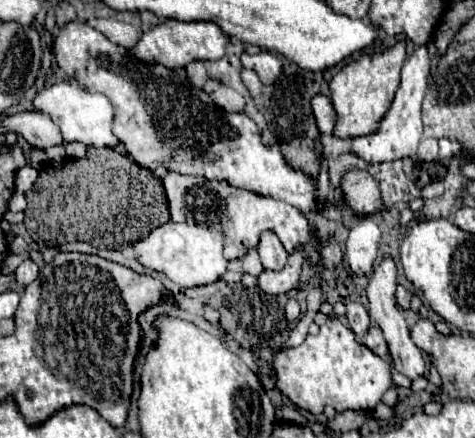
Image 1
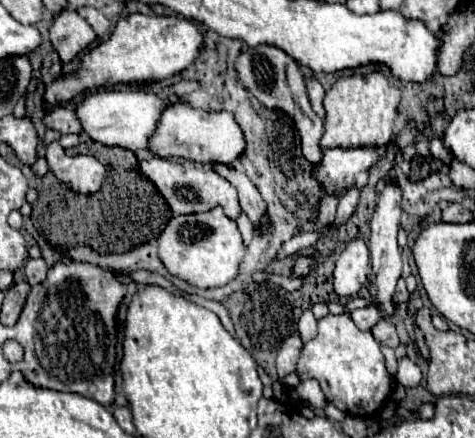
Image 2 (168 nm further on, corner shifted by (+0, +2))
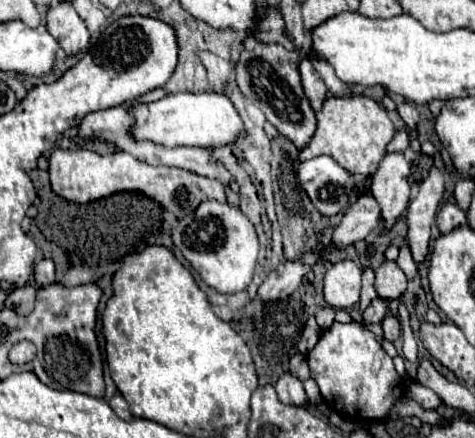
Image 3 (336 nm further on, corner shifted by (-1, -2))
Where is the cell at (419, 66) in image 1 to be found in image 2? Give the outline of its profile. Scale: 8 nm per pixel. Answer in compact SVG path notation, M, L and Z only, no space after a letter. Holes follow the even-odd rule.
M389 146L381 148L329 148L319 164L311 166L313 178L329 196L345 196L359 172L369 170L387 154Z

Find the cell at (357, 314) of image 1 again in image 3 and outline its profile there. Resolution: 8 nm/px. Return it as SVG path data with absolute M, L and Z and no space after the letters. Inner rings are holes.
M376 298L364 312L362 312L362 324L380 324L386 316L386 302L382 298Z

